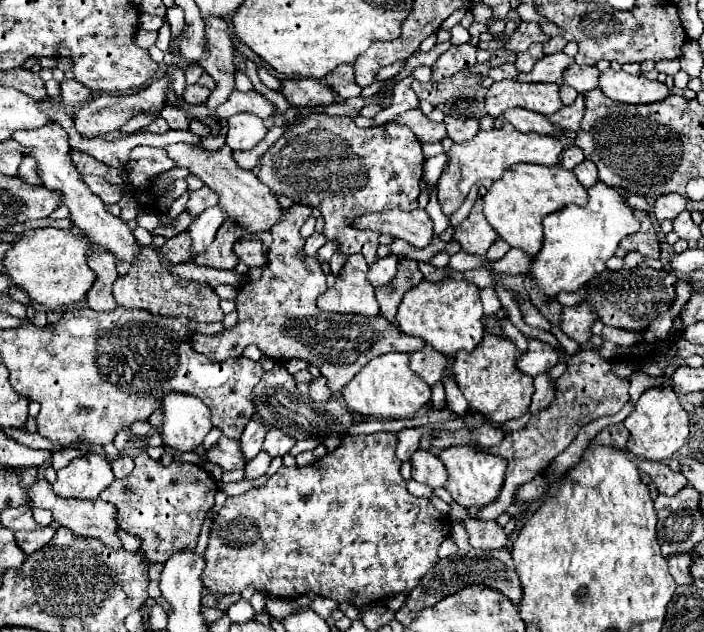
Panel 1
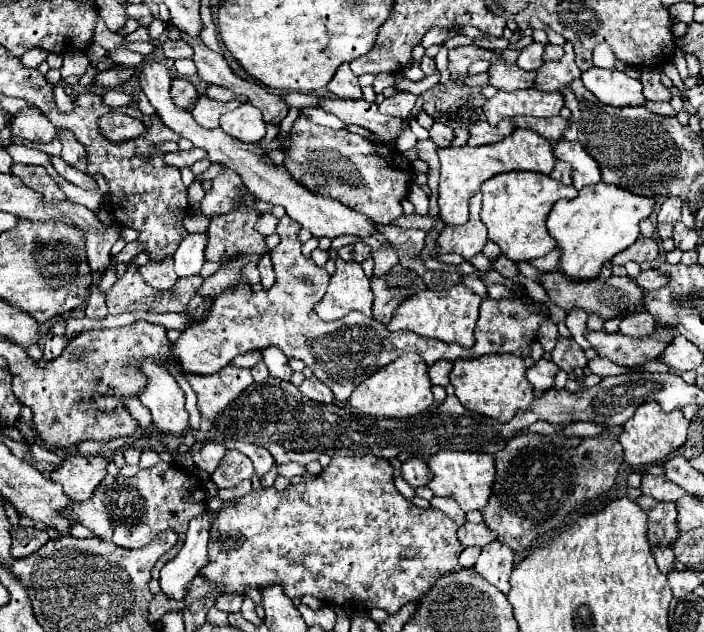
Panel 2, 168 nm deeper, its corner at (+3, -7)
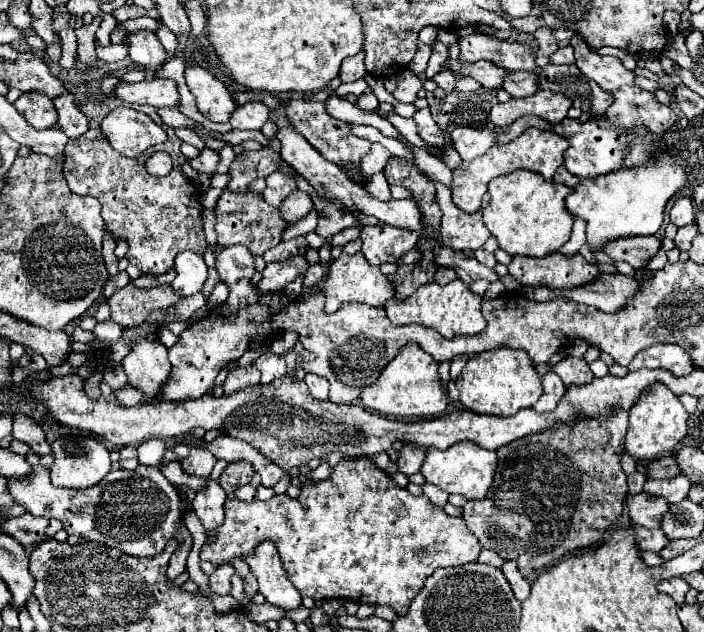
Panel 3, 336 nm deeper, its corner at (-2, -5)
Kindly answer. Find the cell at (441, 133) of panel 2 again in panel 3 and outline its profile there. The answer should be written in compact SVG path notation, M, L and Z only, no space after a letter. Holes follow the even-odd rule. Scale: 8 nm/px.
M428 108L416 110L414 120L416 120L416 124L418 124L420 136L422 136L426 142L436 144L436 146L444 146L444 144L446 144L446 134L438 128L438 124L434 122L434 118L432 118L432 114L430 114Z

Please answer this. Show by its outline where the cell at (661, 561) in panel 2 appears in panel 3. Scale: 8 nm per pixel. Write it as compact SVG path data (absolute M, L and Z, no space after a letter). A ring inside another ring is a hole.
M642 526L636 528L636 538L638 538L638 546L640 550L650 550L650 552L656 552L660 554L660 550L670 542L666 538L666 534L662 534L662 530L646 530Z

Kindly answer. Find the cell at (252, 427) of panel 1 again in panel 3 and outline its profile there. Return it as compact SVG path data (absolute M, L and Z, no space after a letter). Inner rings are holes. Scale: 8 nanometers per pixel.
M230 462L220 474L218 482L226 492L234 492L238 486L248 484L252 474L254 474L254 468L250 466L250 462Z

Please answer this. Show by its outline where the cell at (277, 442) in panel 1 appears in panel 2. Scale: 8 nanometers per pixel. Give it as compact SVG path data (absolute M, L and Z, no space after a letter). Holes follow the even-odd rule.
M225 440L223 446L225 446L227 450L239 450L239 452L243 452L243 454L247 454L247 456L253 460L253 464L255 464L255 476L257 476L257 478L263 478L263 476L271 470L271 466L275 464L273 456L271 456L265 448L261 448L261 446L243 444L243 442L235 442L235 440Z

